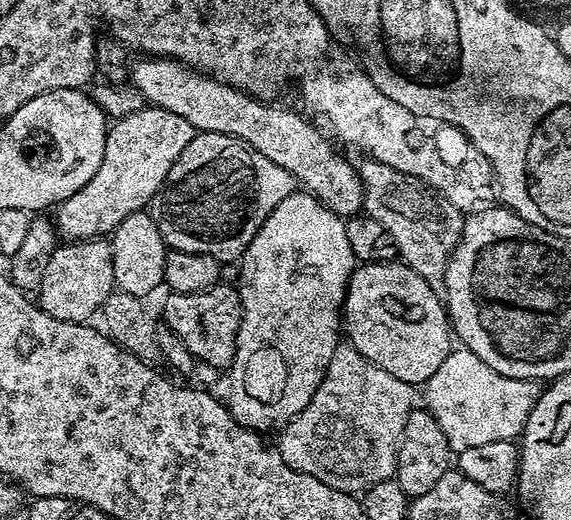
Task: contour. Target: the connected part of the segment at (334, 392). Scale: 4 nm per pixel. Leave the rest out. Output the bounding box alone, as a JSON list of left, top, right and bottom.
[276,344,416,496]

